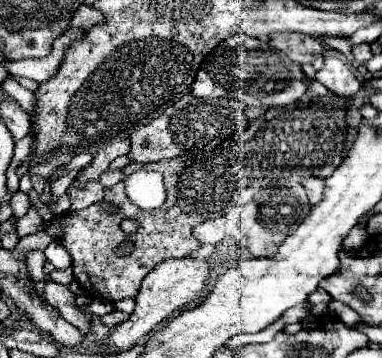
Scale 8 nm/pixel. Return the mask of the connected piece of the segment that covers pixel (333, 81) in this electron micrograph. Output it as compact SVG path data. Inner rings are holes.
M325 57L323 69L317 71L313 75L313 79L319 81L321 85L325 85L331 93L339 93L343 97L351 97L361 89L351 67L343 61L339 61L337 57Z

